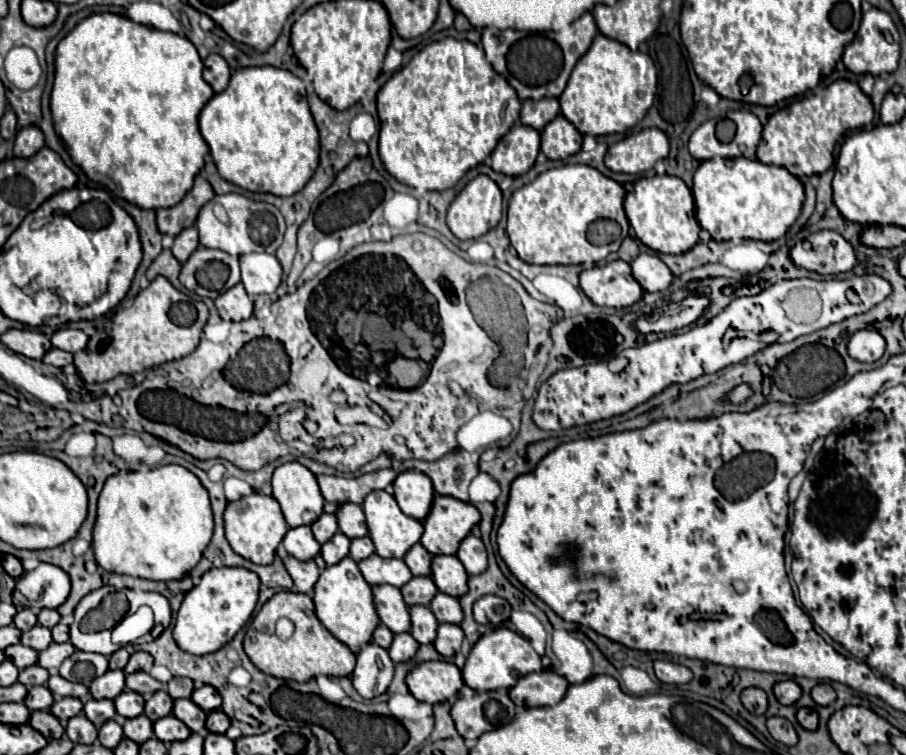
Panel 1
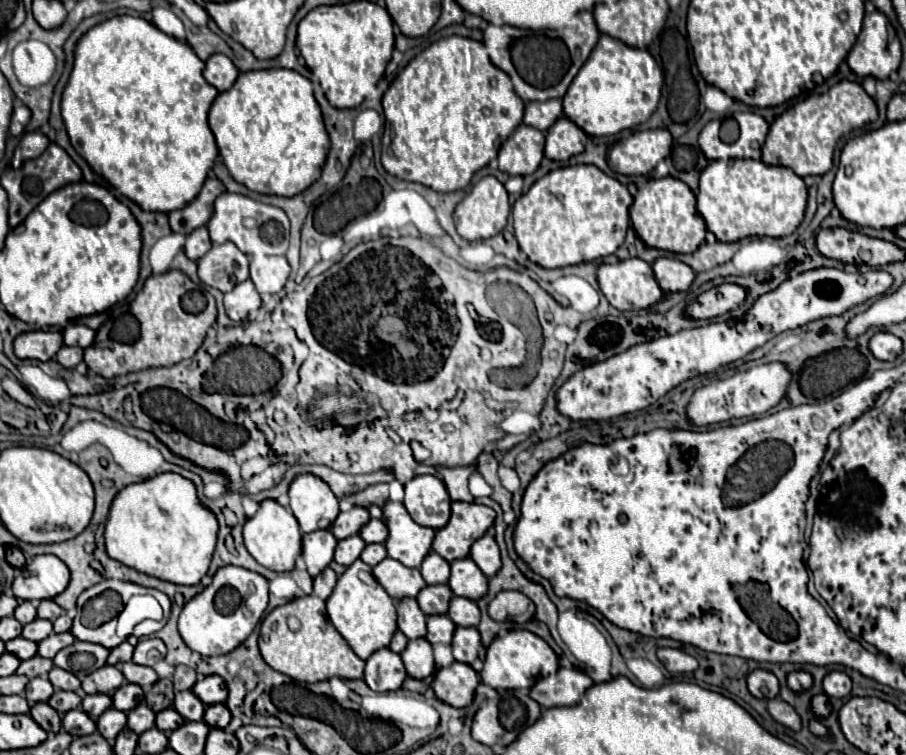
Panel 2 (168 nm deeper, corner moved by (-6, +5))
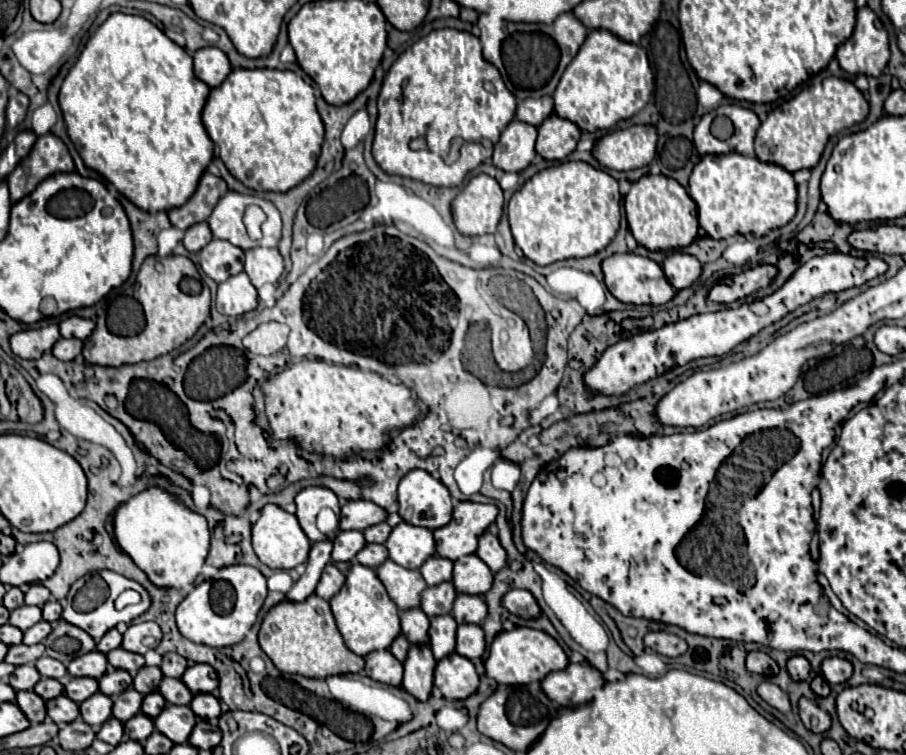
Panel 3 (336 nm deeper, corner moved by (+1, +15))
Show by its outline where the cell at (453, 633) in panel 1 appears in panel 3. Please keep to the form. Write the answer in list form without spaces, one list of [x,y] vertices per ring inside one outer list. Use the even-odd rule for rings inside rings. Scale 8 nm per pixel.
[[[461,625],[457,629],[457,653],[475,659],[485,653],[485,633],[481,625]]]

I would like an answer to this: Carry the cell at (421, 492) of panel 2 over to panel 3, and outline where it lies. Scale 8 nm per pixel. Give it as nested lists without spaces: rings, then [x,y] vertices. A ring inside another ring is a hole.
[[[423,469],[409,471],[399,483],[399,515],[405,523],[435,531],[453,515],[449,489]]]

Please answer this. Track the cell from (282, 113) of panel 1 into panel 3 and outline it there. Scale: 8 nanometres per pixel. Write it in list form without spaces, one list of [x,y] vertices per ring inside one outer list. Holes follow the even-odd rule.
[[[233,69],[217,89],[211,89],[203,125],[229,173],[255,191],[287,193],[303,183],[313,173],[323,143],[313,87],[293,71]]]

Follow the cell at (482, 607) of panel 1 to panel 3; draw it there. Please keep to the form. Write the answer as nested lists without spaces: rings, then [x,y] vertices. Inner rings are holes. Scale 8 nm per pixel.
[[[513,589],[503,597],[503,605],[521,619],[535,619],[541,615],[541,607],[535,597],[525,589]]]

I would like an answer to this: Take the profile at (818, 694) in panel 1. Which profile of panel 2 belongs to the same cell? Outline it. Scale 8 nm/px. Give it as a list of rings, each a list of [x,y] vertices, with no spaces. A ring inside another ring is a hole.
[[[832,671],[832,673],[828,673],[828,675],[824,677],[822,685],[824,685],[824,693],[826,693],[828,697],[846,697],[846,695],[850,693],[850,689],[852,689],[850,677],[848,677],[846,673],[842,673],[842,671]]]

